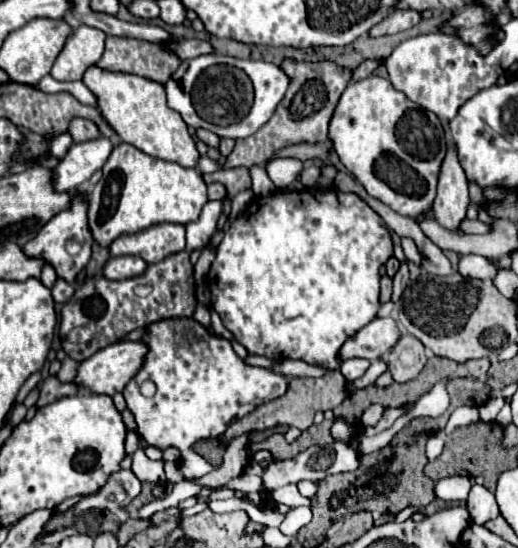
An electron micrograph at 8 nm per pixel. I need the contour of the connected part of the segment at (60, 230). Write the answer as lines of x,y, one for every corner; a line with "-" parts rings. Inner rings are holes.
75,191
73,197
71,197
71,205
63,211
59,211
55,217
51,217
51,221
37,233
35,239
31,239
23,251
29,255
29,257
43,257
47,263
51,263
57,271
57,275
61,279
65,279
67,283
75,285
75,277
77,273
87,265
89,257
91,257
91,247
95,243
95,239
91,237
91,229
87,225
87,209
89,209
89,193
87,191
-
75,237
79,243
81,243
81,251
79,255
71,257
67,251
65,251
65,241

